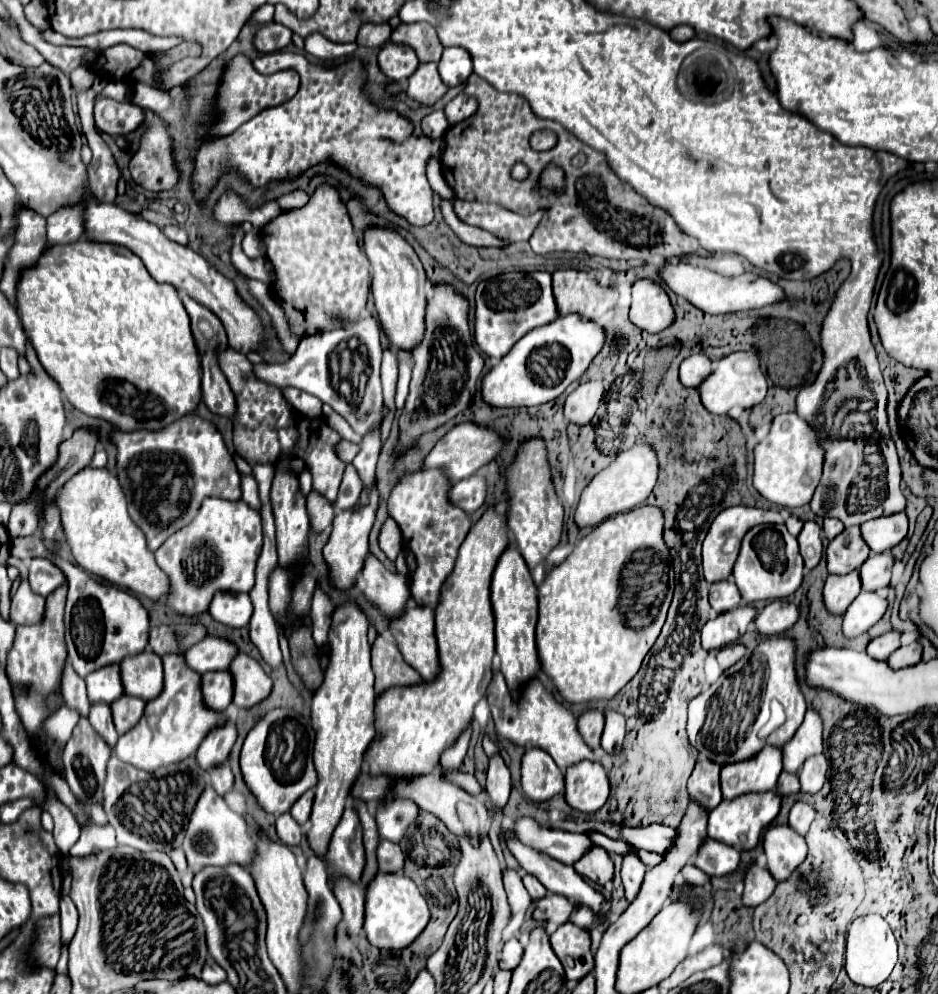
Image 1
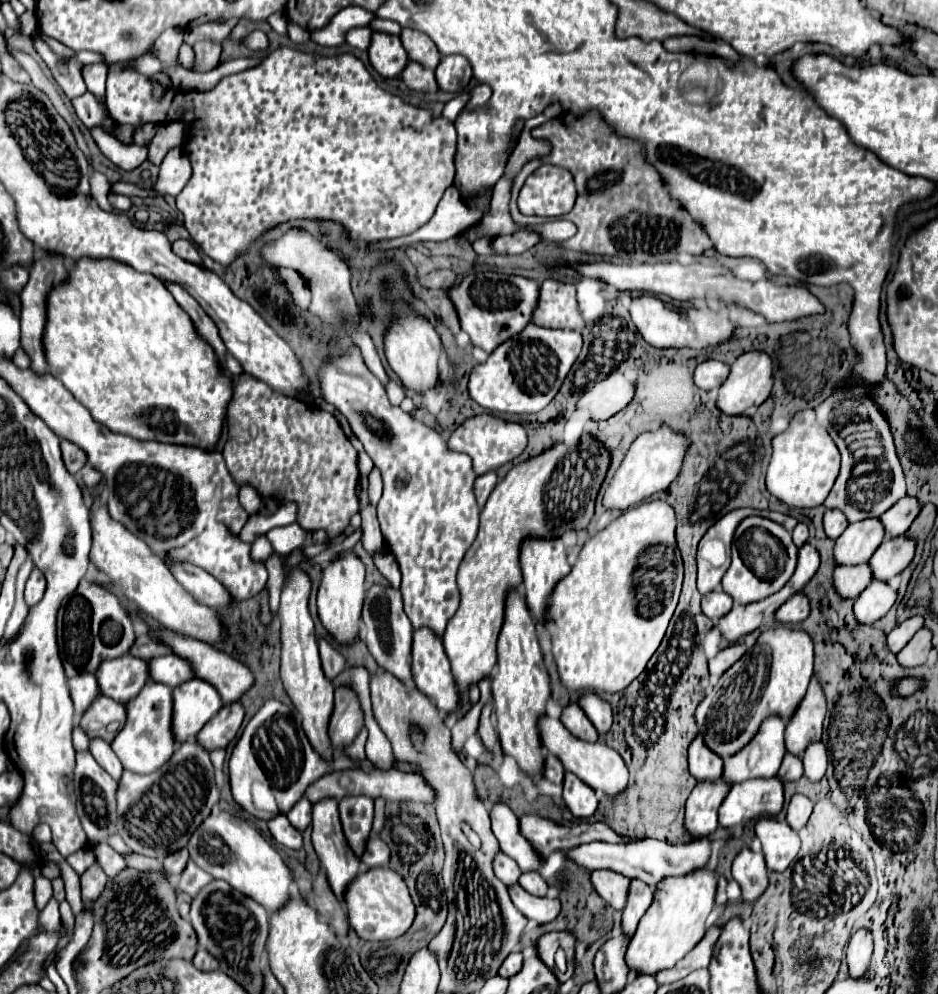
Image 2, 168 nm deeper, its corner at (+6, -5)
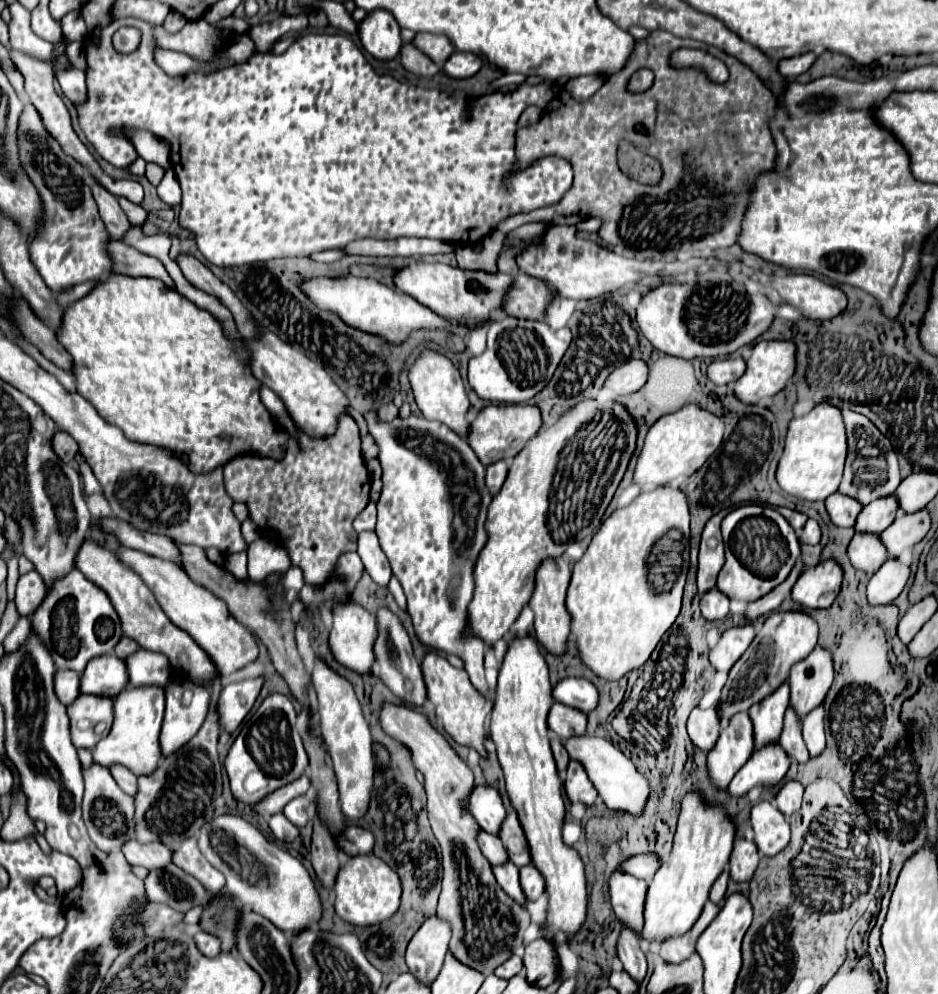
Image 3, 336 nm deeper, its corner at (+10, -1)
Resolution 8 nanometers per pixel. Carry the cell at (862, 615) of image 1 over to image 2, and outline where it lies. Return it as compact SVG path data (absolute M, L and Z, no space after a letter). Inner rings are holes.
M871 581L867 589L855 599L855 605L853 605L855 621L861 625L873 625L891 609L895 599L897 599L895 589L891 589L885 583Z

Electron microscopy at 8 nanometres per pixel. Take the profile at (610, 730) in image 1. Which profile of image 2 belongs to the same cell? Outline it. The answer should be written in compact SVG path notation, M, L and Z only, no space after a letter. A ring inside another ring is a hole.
M589 693L589 695L583 695L577 703L587 713L587 717L591 719L591 723L595 725L599 735L609 733L609 729L613 725L613 711L611 711L611 705L607 701L603 701L601 697Z

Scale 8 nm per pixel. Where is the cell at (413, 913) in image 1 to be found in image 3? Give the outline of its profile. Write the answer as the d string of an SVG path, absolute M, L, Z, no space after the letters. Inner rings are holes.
M373 853L349 857L345 865L341 865L335 881L335 911L341 919L353 925L373 925L377 921L385 921L397 911L401 899L401 883L397 873L385 865Z

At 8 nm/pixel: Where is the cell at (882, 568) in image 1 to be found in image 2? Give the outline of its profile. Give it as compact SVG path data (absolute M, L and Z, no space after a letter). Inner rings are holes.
M891 537L883 539L883 543L877 547L873 557L869 559L869 567L875 581L891 581L895 575L911 563L915 553L915 541L903 537Z

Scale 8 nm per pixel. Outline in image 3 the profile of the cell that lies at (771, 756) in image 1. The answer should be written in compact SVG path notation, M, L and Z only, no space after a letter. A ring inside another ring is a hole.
M785 681L779 689L749 709L755 727L755 749L779 739L783 729L783 713L789 705L789 693L789 683Z

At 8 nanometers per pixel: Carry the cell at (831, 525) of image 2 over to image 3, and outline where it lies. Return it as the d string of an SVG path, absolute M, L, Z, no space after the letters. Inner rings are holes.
M833 493L831 497L827 497L825 505L831 521L839 527L853 527L857 521L857 515L863 509L863 505L855 497L849 497L843 493Z

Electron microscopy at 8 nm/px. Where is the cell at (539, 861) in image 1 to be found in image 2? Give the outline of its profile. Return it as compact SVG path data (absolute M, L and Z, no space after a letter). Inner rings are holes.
M499 803L495 807L491 807L491 825L493 825L493 833L501 845L501 851L505 855L509 855L511 859L517 861L521 871L541 871L543 867L543 857L535 851L535 847L521 835L519 829L519 819L515 817L515 813Z

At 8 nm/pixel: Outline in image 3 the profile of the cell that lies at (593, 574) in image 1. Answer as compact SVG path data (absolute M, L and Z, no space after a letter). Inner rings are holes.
M663 485L653 491L643 491L633 503L629 503L623 509L613 511L611 517L603 521L599 531L593 535L591 545L587 547L581 561L573 567L571 585L567 591L567 611L573 617L571 631L577 635L577 647L587 667L595 671L595 675L603 679L619 679L631 669L639 669L653 653L665 631L675 623L679 611L681 611L681 597L683 597L683 585L685 577L679 577L675 581L671 591L655 591L647 579L649 567L647 557L651 553L651 547L669 531L669 529L681 529L683 537L689 539L689 503L681 489Z

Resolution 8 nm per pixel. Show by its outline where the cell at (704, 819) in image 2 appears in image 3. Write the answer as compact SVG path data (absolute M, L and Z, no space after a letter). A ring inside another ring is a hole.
M741 711L721 727L719 739L707 755L709 775L715 787L723 789L731 783L735 773L751 757L753 745L753 721L747 711Z

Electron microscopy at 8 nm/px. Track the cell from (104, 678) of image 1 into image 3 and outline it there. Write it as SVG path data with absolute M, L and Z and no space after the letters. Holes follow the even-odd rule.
M57 671L55 673L57 679L57 687L55 687L55 695L63 705L73 703L79 697L79 679L81 673L73 673L73 671Z

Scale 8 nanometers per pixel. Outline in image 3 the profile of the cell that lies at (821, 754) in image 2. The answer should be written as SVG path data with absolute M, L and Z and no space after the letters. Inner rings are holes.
M819 705L803 717L803 739L809 755L817 757L825 749L825 707Z

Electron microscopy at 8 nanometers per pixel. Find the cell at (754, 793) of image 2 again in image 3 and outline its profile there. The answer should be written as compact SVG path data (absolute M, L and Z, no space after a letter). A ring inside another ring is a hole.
M769 743L757 749L743 765L743 769L729 783L729 793L733 797L741 797L749 793L755 785L777 785L789 769L789 755L779 743Z

